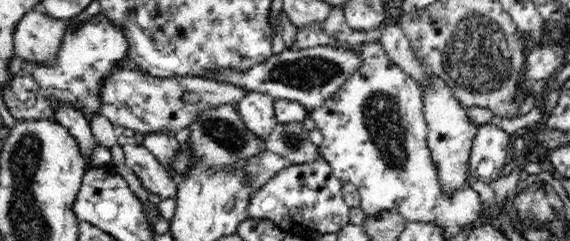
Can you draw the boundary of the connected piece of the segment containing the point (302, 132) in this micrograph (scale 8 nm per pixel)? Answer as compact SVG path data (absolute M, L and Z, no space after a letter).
M303 122L277 123L264 141L266 149L285 157L291 165L308 163L318 157L319 147L310 140Z

